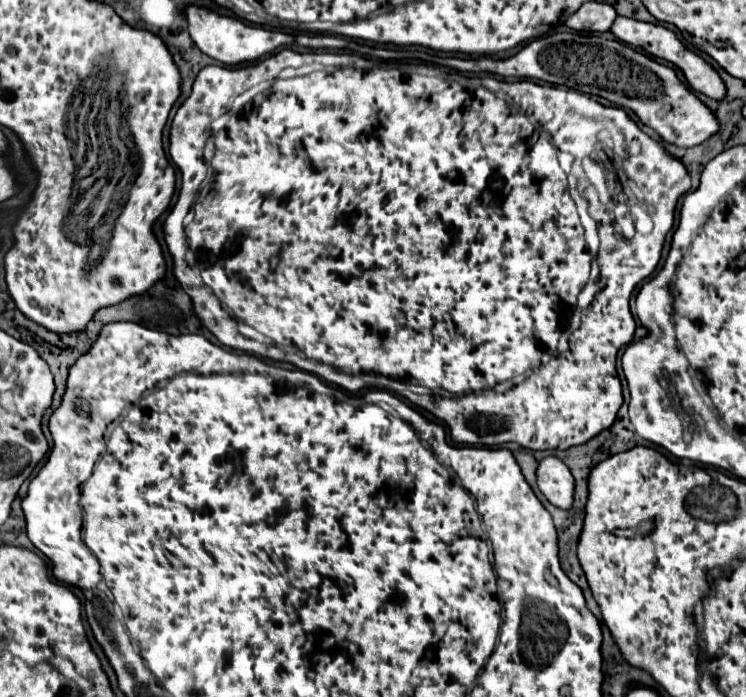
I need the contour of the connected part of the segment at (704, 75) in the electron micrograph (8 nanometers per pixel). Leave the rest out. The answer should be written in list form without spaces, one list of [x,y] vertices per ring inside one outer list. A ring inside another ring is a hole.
[[[617,17],[613,27],[611,27],[611,33],[615,33],[615,37],[623,43],[629,43],[633,47],[641,47],[643,51],[647,51],[649,55],[653,57],[661,57],[665,61],[671,61],[673,65],[677,65],[685,77],[687,77],[687,83],[691,85],[693,91],[699,91],[699,93],[705,93],[707,97],[711,99],[723,99],[727,95],[727,87],[723,83],[723,79],[719,77],[719,73],[711,67],[711,63],[707,63],[701,55],[697,55],[695,51],[687,49],[681,39],[669,29],[669,27],[663,27],[659,23],[645,23],[645,21],[637,21],[637,19],[629,19],[629,17]]]

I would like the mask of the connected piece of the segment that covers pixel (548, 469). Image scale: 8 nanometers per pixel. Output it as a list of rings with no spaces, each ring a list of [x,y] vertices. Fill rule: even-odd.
[[[545,457],[537,469],[537,485],[551,505],[559,509],[571,509],[575,479],[569,467],[557,457]]]

